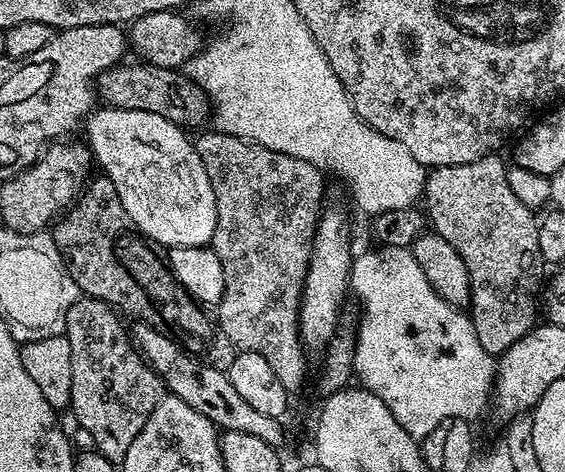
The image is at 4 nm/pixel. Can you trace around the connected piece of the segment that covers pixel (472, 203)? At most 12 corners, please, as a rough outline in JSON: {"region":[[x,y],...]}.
{"region":[[491,155],[427,172],[424,213],[468,267],[495,355],[540,317],[535,210]]}

